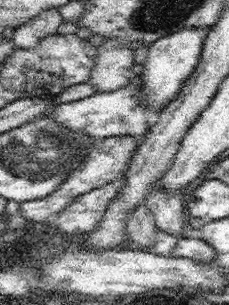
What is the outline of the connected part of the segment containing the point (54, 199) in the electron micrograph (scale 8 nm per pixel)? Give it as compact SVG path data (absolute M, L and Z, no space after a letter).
M114 136L101 140L95 139L94 145L80 164L81 166L77 170L73 170L61 186L43 198L20 203L20 216L28 224L46 224L49 219L64 211L81 194L101 188L110 182L118 182L123 173L128 170L129 160L141 140L142 136Z

